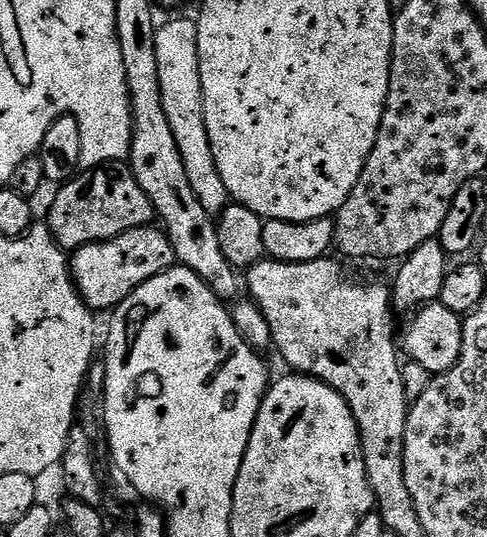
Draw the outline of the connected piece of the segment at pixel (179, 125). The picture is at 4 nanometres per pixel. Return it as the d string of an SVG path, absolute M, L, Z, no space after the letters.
M193 19L170 20L163 28L161 25L157 33L156 58L160 66L164 110L178 143L184 170L188 170L188 182L192 182L192 190L196 190L204 210L221 214L226 205L231 203L231 199L224 186L224 178L220 178L220 170L216 170L216 158L212 158L212 146L208 142L208 130L204 126L197 23Z

